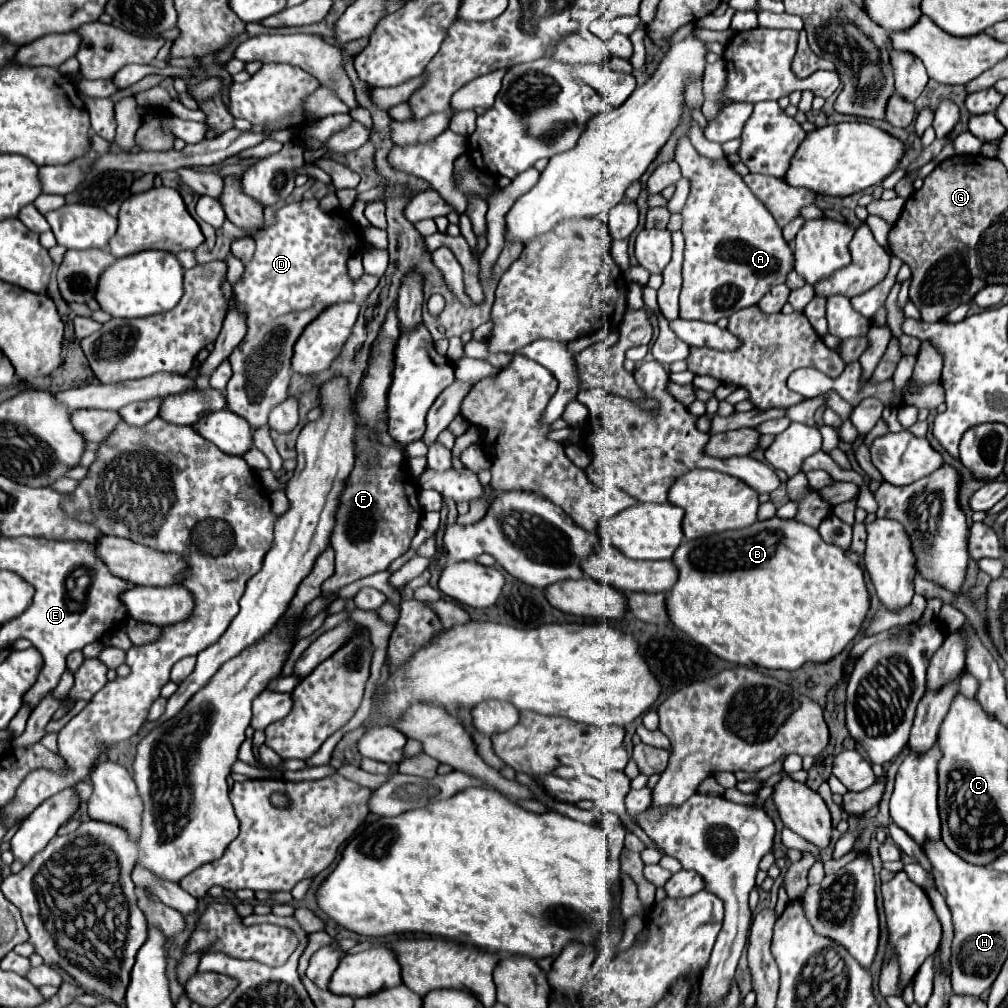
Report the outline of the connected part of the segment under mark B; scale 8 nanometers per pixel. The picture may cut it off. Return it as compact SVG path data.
M773 516L769 520L763 522L755 522L749 528L743 530L727 530L721 534L711 534L703 540L683 540L683 544L679 546L679 550L673 556L675 566L679 568L679 580L671 590L671 598L667 594L667 612L669 612L669 620L683 630L685 634L689 634L697 644L705 646L709 652L713 652L715 656L733 662L733 664L741 664L741 666L761 666L761 668L781 668L781 670L799 670L803 664L807 662L815 662L815 664L825 664L829 660L833 660L839 652L843 652L843 648L847 644L851 644L851 640L859 634L869 606L871 606L871 596L867 590L867 582L865 582L865 574L863 570L845 554L845 550L841 550L839 546L827 544L823 542L823 538L819 536L819 532L799 520L785 520L779 516Z

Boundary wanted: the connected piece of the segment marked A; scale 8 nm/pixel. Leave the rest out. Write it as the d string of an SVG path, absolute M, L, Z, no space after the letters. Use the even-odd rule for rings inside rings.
M681 136L675 148L675 160L681 166L685 178L691 180L689 198L681 210L683 226L681 232L685 236L685 260L683 260L683 288L679 298L679 316L687 320L703 320L717 322L719 318L727 318L733 312L755 306L763 294L767 294L773 286L783 284L787 274L793 270L793 252L789 244L781 236L781 228L775 224L769 208L757 200L757 196L747 188L743 178L733 172L729 160L707 160L697 154L687 136Z

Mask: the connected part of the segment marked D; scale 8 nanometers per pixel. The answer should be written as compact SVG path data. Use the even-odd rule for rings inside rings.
M299 200L281 206L275 212L275 222L271 226L263 226L255 232L257 250L241 278L233 284L233 300L245 318L247 334L245 340L233 350L229 362L233 366L233 376L227 384L227 406L231 412L243 416L251 428L259 428L267 424L271 406L283 402L289 394L289 378L291 378L291 356L293 346L299 340L301 332L329 306L341 302L357 302L361 304L379 284L377 276L363 274L361 278L351 278L347 272L347 260L363 248L361 228L345 216L345 212L325 212L319 208L319 200Z

